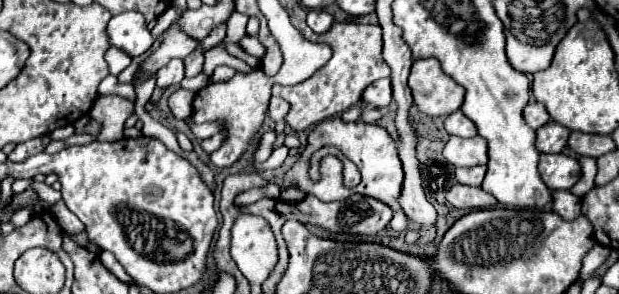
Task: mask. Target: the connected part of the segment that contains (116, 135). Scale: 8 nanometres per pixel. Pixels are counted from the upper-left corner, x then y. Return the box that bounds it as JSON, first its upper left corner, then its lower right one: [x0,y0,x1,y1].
[91,95,135,141]

